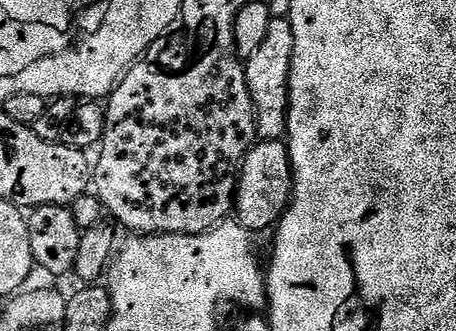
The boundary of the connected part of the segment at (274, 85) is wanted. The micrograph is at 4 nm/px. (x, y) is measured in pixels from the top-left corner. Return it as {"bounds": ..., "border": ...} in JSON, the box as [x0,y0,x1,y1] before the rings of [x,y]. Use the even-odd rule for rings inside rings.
{"bounds":[245,17,295,141],"border":[[[274,17],[267,37],[259,49],[245,61],[245,74],[251,97],[257,108],[257,136],[263,141],[279,141],[289,127],[289,76],[295,51],[295,31],[289,18]]]}

